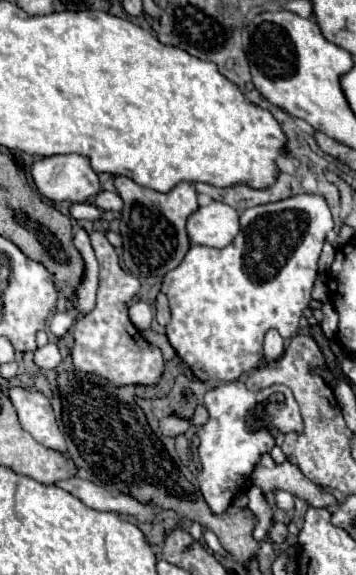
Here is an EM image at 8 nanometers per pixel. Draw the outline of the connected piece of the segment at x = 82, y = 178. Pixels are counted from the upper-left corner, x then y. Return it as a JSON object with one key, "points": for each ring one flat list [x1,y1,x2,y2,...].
{"points":[[65,154,65,156,41,158,41,160,37,160,33,164,31,176,33,176,33,182,35,182,37,190,45,198,49,198,53,202,61,202,61,200,85,202,85,200,89,200,89,198,93,198,93,196,97,196,101,192,97,172,91,168,89,158,81,156,81,154]]}

